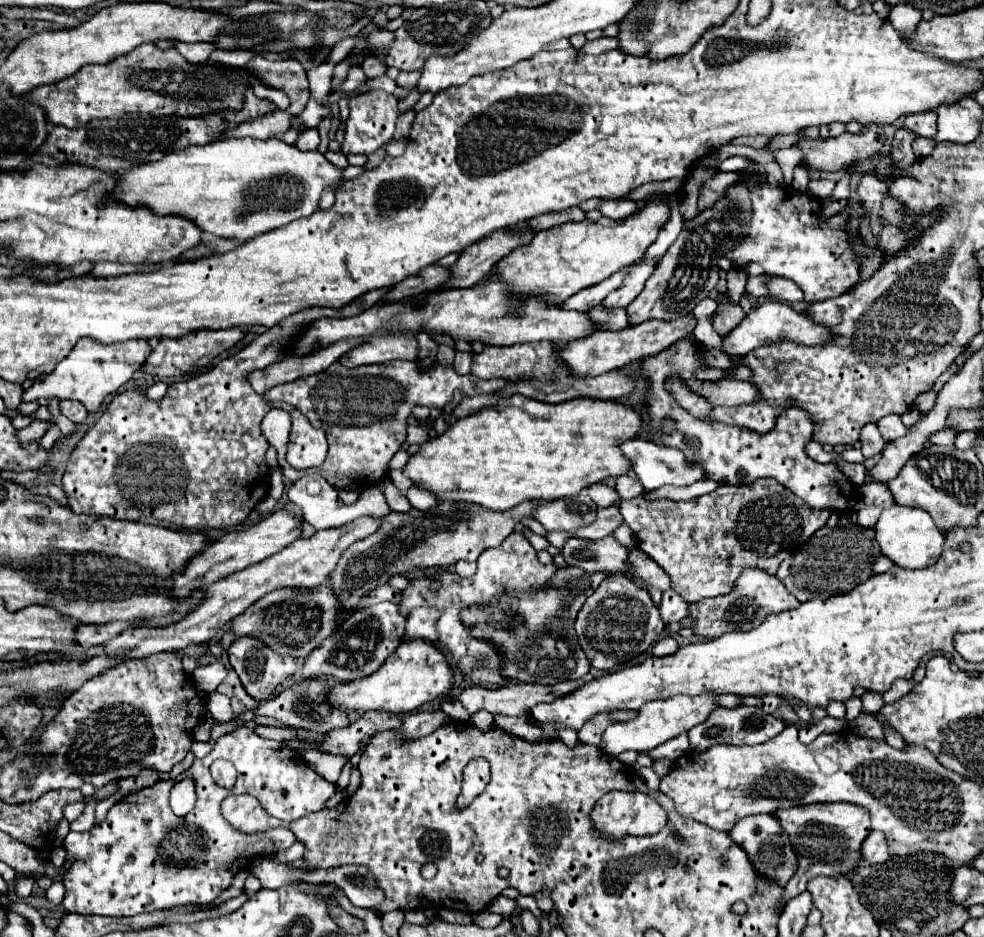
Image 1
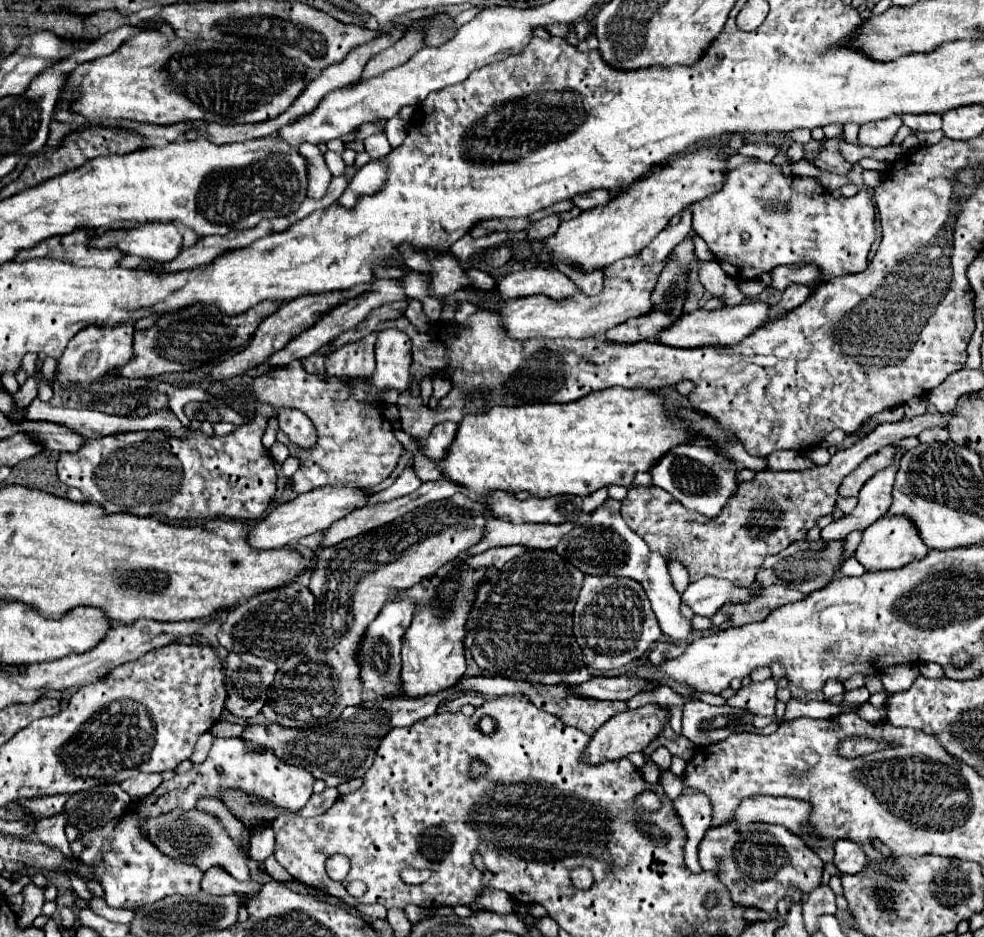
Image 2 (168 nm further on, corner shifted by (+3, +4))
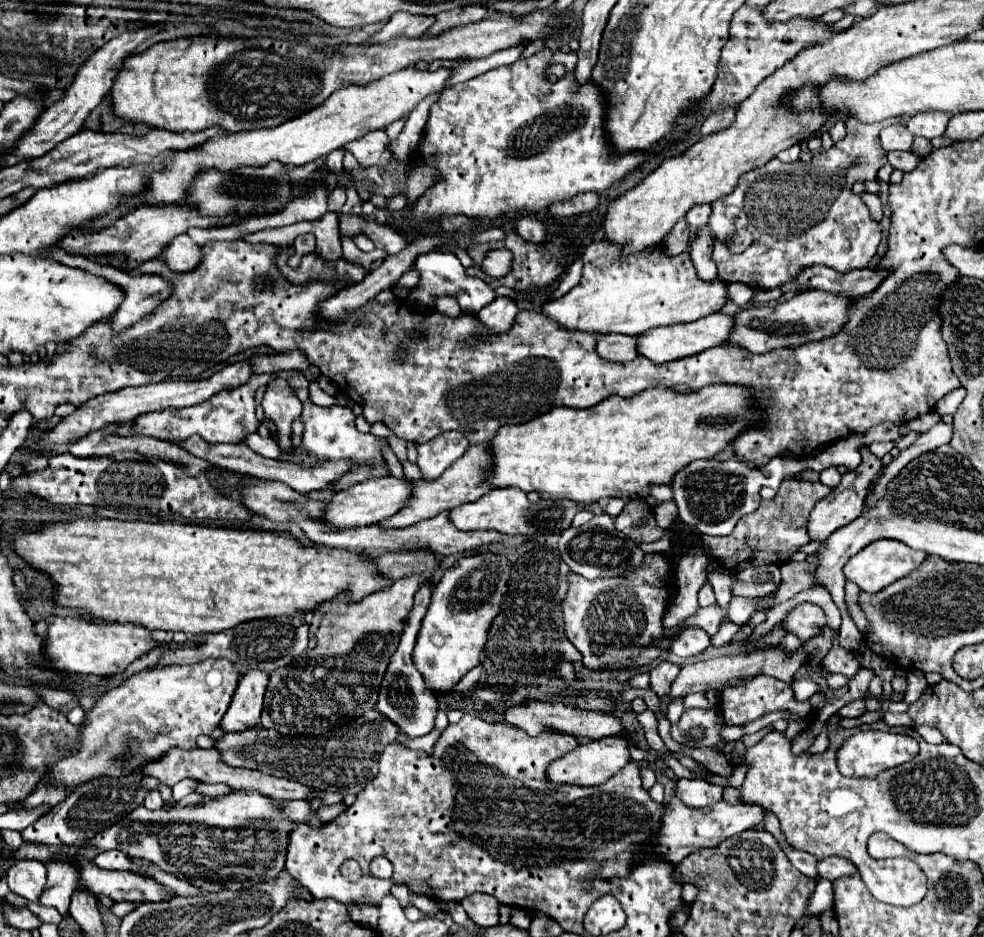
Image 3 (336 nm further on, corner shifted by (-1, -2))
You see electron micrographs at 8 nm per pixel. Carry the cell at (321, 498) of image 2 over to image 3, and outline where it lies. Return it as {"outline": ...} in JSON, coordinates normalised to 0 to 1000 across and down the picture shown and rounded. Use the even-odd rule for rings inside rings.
{"outline":[[[391,507],[385,511],[373,511],[369,515],[363,515],[355,522],[342,526],[338,530],[338,535],[332,539],[328,558],[334,565],[355,565],[355,562],[369,562],[369,560],[387,558],[414,539],[418,524],[420,524],[420,520],[416,513],[403,511],[399,507]]]}

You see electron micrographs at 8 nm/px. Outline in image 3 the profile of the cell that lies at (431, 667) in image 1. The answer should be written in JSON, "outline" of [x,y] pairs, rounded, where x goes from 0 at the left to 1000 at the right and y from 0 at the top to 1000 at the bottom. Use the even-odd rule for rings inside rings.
{"outline":[[[485,590],[468,594],[458,607],[454,607],[448,616],[448,620],[442,624],[438,646],[434,650],[434,656],[428,663],[428,671],[424,678],[420,705],[430,725],[438,735],[458,735],[475,716],[487,710],[489,695],[495,686],[495,669],[499,669],[499,661],[503,661],[503,654],[507,656],[507,644],[511,644],[511,637],[517,631],[517,607],[519,601],[513,592],[505,590]]]}

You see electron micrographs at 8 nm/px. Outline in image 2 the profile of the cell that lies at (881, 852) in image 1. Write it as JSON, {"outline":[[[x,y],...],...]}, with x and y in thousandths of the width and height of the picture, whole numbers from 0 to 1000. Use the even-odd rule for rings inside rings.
{"outline":[[[851,898],[849,900],[849,925],[855,932],[873,932],[879,925],[881,912],[875,902],[869,898]]]}

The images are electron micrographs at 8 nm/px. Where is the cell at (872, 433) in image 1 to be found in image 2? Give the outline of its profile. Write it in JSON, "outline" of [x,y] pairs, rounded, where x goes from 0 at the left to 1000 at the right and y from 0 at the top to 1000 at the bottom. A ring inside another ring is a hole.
{"outline":[[[938,441],[928,447],[893,454],[873,473],[851,481],[836,498],[820,503],[771,503],[765,513],[753,515],[729,552],[714,552],[696,543],[676,522],[641,520],[631,535],[631,550],[637,560],[678,599],[690,599],[698,605],[702,620],[714,616],[729,616],[737,620],[751,620],[751,624],[765,624],[771,605],[779,592],[788,592],[804,577],[816,575],[830,556],[849,545],[851,522],[865,503],[869,503],[885,483],[891,483],[903,473],[914,473],[920,466],[934,464],[948,456],[962,458],[966,441]]]}

